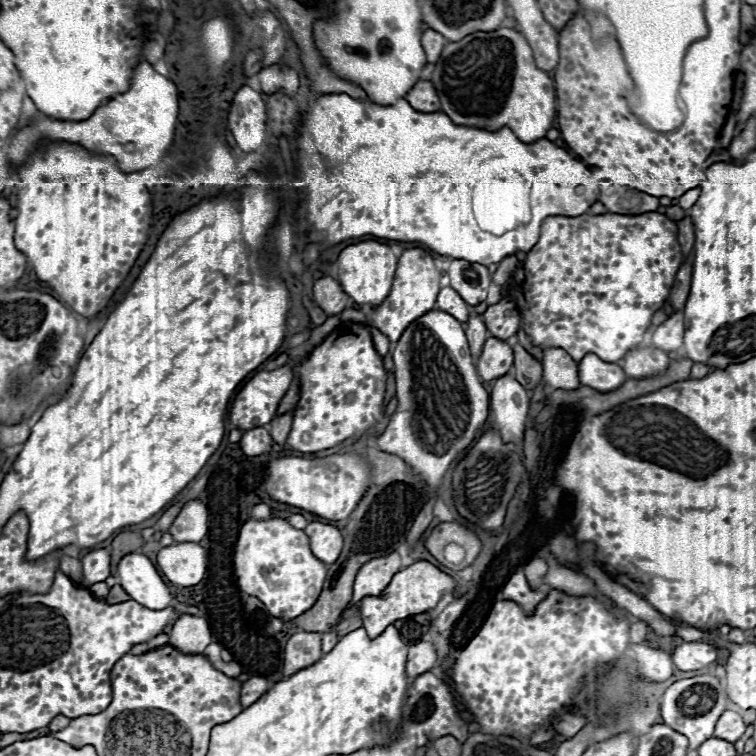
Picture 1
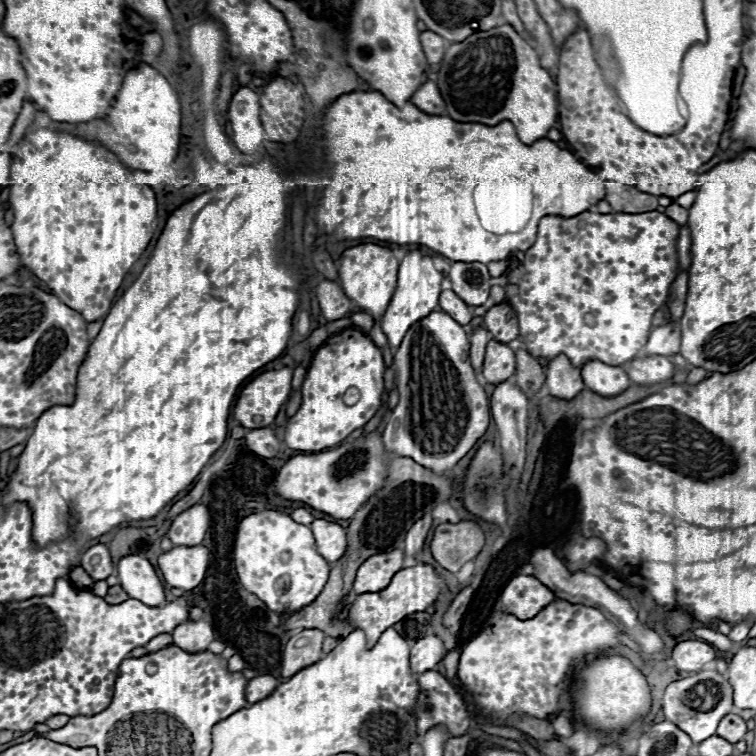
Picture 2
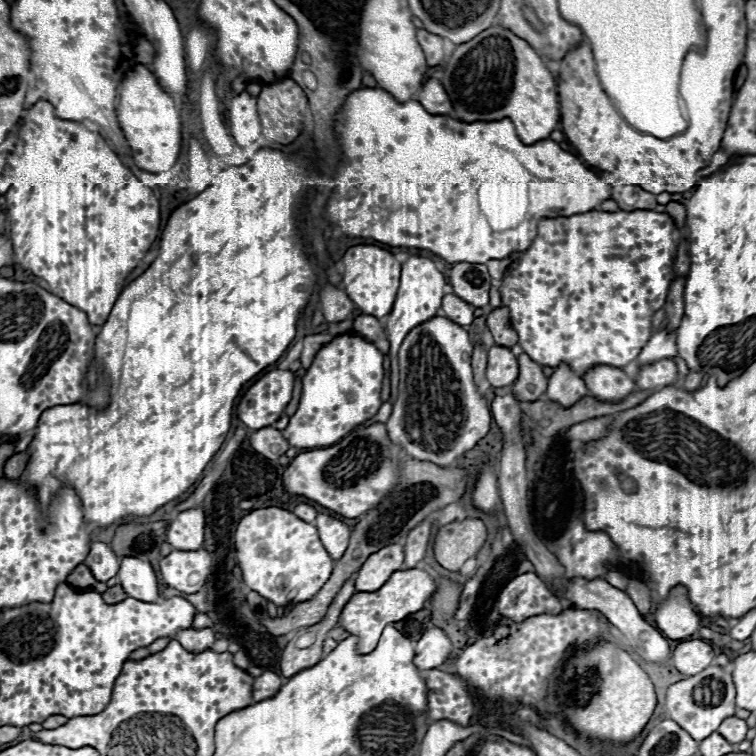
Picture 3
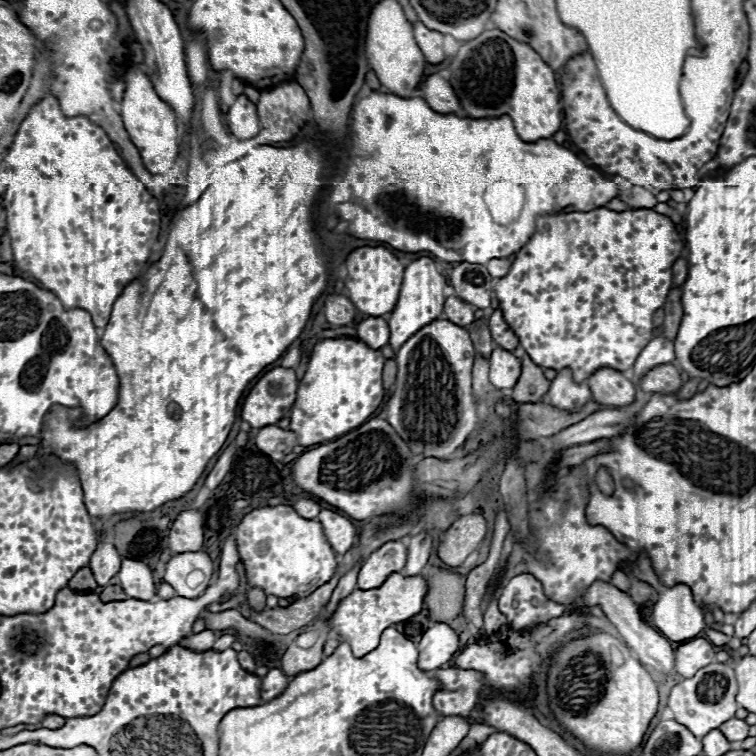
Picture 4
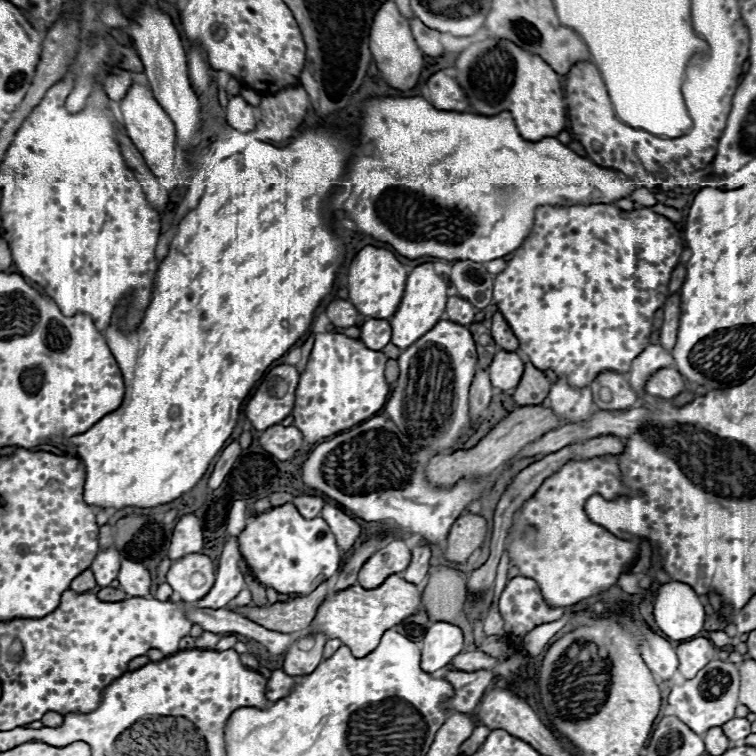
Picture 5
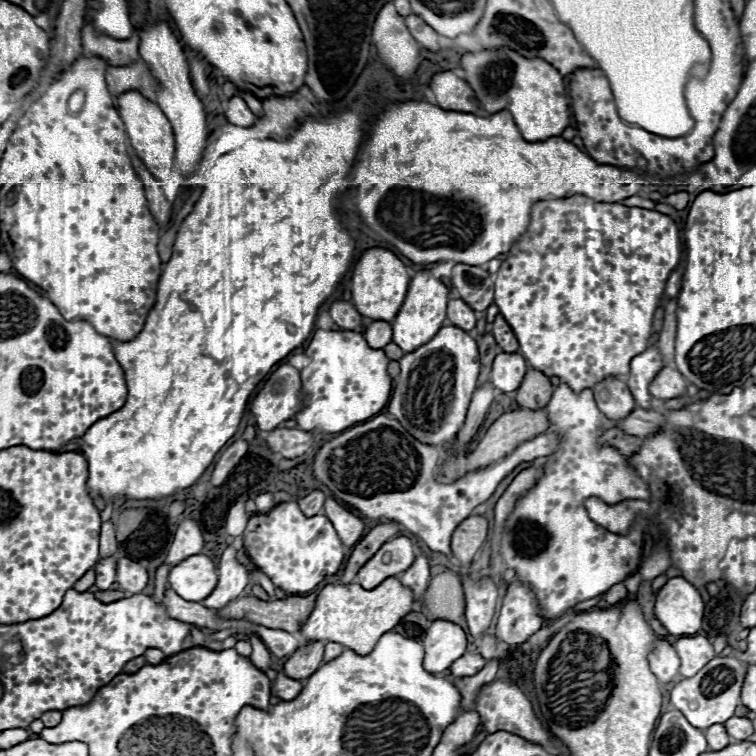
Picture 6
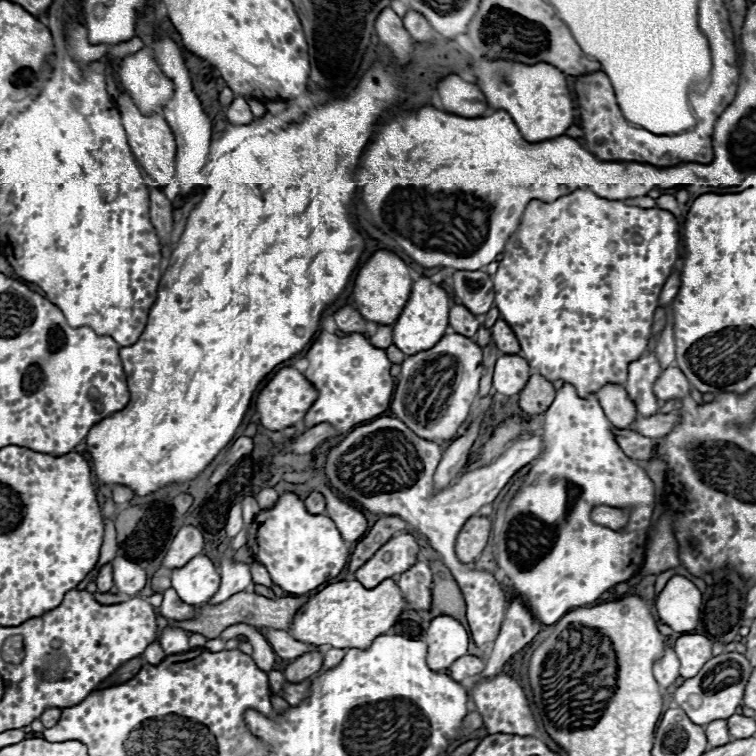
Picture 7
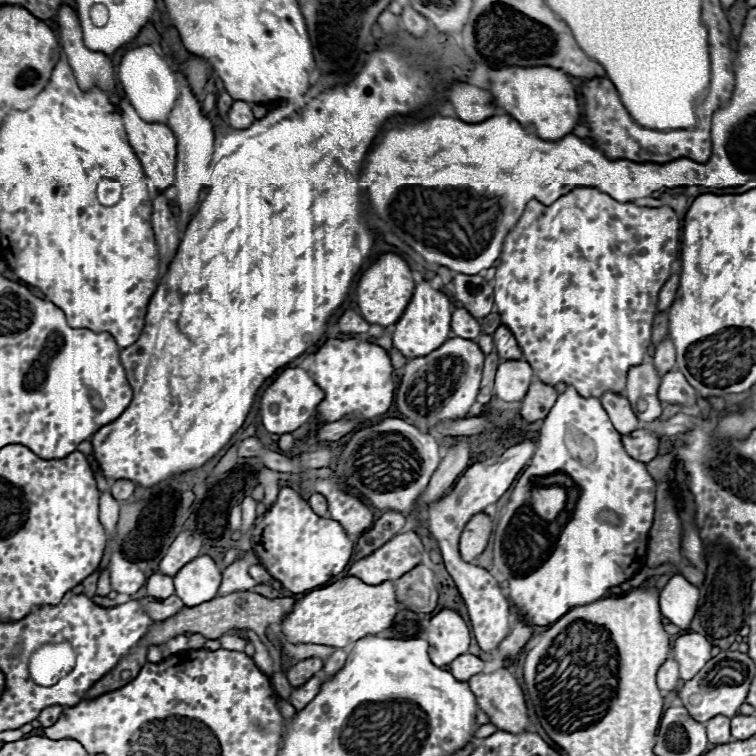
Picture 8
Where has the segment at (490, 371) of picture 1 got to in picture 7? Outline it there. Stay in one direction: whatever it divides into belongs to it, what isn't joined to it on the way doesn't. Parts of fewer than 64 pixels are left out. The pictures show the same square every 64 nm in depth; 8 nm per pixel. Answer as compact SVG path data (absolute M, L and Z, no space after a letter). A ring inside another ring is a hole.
M504 354L496 360L494 366L494 390L504 394L504 396L514 396L520 394L524 384L530 378L530 366L522 356L512 356Z

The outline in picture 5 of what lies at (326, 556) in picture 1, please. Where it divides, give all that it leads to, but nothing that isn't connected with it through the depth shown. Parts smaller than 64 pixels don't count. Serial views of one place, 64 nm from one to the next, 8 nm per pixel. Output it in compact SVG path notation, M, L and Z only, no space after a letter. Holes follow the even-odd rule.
M326 504L322 508L320 516L326 520L326 524L328 524L330 532L334 534L340 550L348 552L354 546L356 538L360 536L360 526L354 522L354 518L350 518L348 514L342 512L342 508L332 506L332 504Z

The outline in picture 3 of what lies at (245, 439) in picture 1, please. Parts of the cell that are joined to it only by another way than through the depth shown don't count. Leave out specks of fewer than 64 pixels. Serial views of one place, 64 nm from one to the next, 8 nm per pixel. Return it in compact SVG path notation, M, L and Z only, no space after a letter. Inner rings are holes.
M268 426L268 428L262 428L262 430L256 430L250 434L250 446L262 454L264 458L270 458L270 460L276 460L280 458L288 448L290 444L282 438L280 430Z

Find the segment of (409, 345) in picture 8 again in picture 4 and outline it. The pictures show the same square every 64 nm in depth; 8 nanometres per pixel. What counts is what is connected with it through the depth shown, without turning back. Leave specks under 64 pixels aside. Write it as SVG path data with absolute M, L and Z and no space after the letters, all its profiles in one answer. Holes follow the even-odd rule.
M418 258L418 260L414 260L406 266L396 308L392 310L392 314L388 318L392 350L398 350L406 342L406 338L410 338L410 334L414 334L416 330L430 324L432 320L436 320L442 314L442 306L444 306L444 300L446 300L444 286L446 286L446 278L436 270L434 260Z

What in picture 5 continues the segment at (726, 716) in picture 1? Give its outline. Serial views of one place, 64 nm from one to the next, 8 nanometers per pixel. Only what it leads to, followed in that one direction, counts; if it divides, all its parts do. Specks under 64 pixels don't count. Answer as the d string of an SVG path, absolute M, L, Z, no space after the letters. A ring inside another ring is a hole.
M732 718L730 722L722 724L722 730L728 736L728 740L740 742L750 734L750 722L746 718Z

